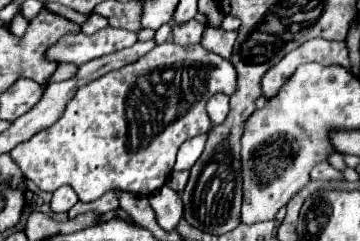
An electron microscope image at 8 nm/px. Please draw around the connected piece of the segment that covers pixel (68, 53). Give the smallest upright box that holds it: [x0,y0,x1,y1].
[48,27,138,65]

